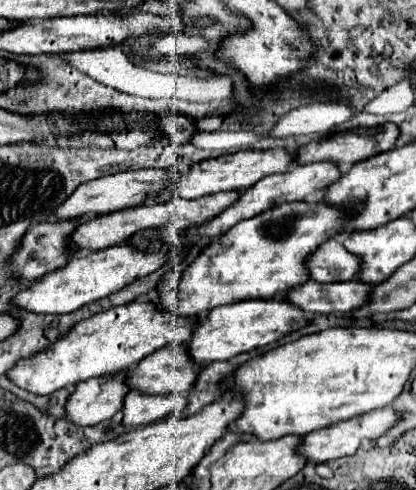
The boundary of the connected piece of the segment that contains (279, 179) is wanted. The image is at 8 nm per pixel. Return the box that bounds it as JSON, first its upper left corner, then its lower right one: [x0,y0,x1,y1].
[200,160,342,238]

